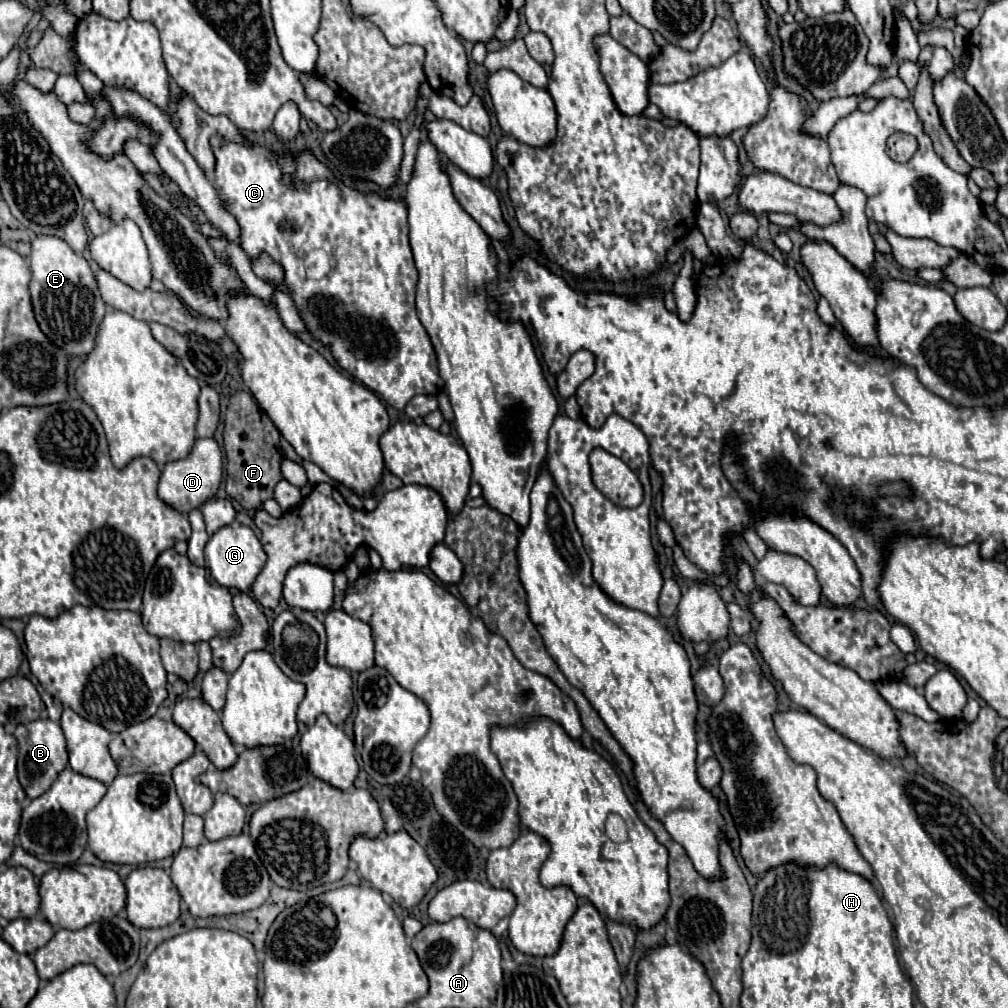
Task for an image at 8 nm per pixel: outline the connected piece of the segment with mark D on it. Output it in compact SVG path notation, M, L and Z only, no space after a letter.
M196 439L194 449L186 459L164 465L158 483L158 497L176 511L180 511L182 515L188 515L188 511L198 509L202 503L206 503L218 493L220 481L222 481L222 451L218 443L214 439Z

